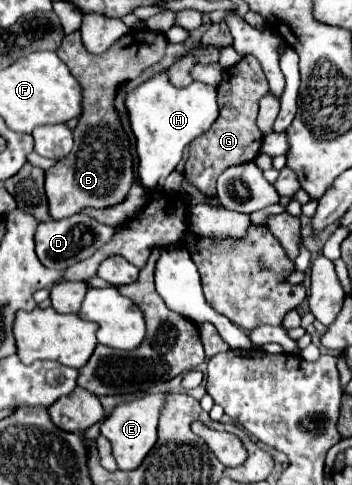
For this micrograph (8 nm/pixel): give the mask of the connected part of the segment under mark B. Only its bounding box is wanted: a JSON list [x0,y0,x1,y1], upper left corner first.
[45,30,167,220]

